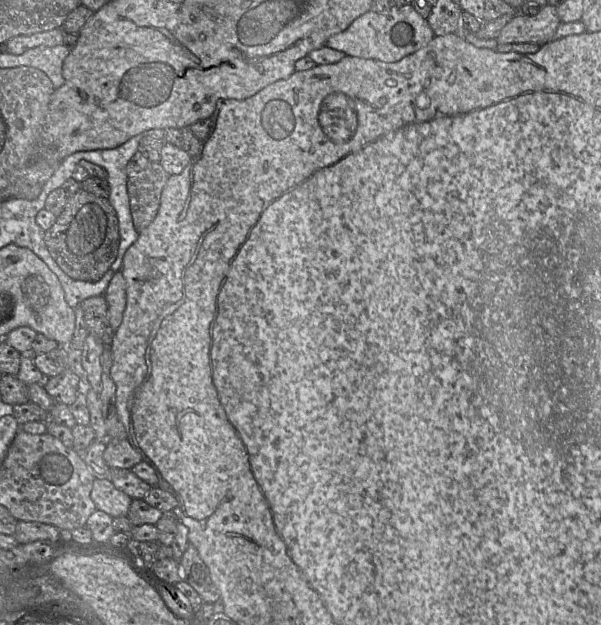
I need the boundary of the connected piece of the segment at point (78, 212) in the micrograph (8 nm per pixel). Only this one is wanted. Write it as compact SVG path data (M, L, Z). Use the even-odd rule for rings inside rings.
M81 189L68 197L54 225L45 231L44 242L51 257L71 279L98 282L118 256L120 229L116 211L108 198Z

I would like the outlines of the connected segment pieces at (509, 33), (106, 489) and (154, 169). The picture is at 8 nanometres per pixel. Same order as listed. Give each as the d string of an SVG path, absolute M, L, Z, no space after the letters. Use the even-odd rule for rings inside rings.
M545 5L536 16L516 14L497 37L498 43L537 43L545 45L552 40L561 24L557 9Z
M106 478L94 480L91 498L98 510L104 511L113 518L128 516L132 498L118 489Z
M150 162L148 166L134 175L128 176L127 193L129 197L130 212L134 228L140 233L155 219L159 206L162 190L169 178L160 162Z

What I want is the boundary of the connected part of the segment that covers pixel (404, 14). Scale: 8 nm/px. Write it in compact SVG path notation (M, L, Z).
M401 7L389 12L369 10L355 19L345 31L331 36L326 47L343 52L346 56L393 63L426 47L434 37L427 19L414 7Z

